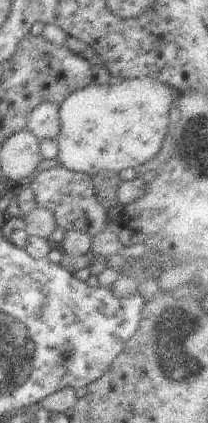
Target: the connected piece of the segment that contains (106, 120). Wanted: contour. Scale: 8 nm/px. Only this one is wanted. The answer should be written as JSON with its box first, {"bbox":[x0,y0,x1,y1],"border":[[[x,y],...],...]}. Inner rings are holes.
{"bbox":[56,78,179,177],"border":[[[134,78],[134,79],[122,79],[120,81],[111,81],[104,85],[87,85],[82,89],[77,89],[71,96],[68,96],[60,105],[59,116],[60,116],[60,133],[56,138],[58,142],[58,160],[63,167],[67,167],[69,170],[89,174],[94,177],[98,172],[101,171],[111,171],[119,174],[121,170],[125,168],[137,168],[141,164],[145,164],[148,160],[151,160],[155,157],[159,148],[163,146],[163,138],[167,134],[167,126],[169,126],[169,118],[175,116],[173,109],[173,102],[176,96],[179,93],[170,85],[167,85],[165,81],[160,78],[153,80],[153,78]]]}

